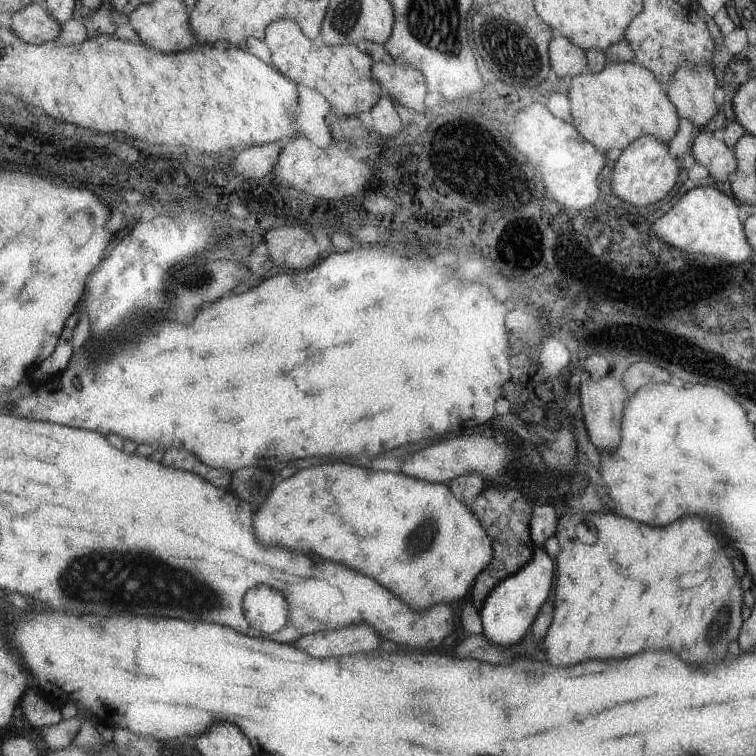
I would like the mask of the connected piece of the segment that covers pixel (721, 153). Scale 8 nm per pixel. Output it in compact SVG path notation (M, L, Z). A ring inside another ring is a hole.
M701 132L697 134L691 142L691 154L694 162L699 162L701 166L707 169L707 172L714 180L725 182L732 178L736 169L736 158L733 150L723 141L716 140L710 132Z

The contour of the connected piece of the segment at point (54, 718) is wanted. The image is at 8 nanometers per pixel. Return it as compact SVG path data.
M27 690L20 703L22 714L34 728L41 730L63 720L61 708L47 702L39 690Z

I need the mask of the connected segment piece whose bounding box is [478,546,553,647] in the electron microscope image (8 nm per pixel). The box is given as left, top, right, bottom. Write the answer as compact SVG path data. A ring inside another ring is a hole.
M533 547L531 558L515 574L499 581L485 597L478 610L482 635L494 645L508 647L522 639L531 629L541 606L547 601L553 584L553 562L541 547Z

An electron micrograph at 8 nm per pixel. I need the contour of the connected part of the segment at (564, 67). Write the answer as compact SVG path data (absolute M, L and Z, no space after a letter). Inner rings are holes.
M555 34L548 45L548 57L550 69L560 79L566 75L573 78L587 70L586 51L559 34Z

